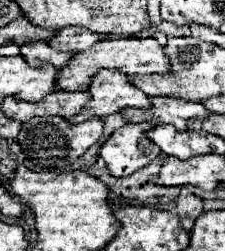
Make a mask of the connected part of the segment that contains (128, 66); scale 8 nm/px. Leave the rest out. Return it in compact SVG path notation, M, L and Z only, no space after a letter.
M123 38L123 44L115 44L115 46L109 44L109 42L101 42L97 46L91 46L87 50L77 52L59 70L59 84L55 84L55 86L59 90L67 90L67 92L87 90L93 74L99 72L101 68L119 70L119 72L125 72L129 76L139 76L139 74L167 74L169 72L169 62L167 62L167 56L165 56L163 48L157 44L155 38Z

